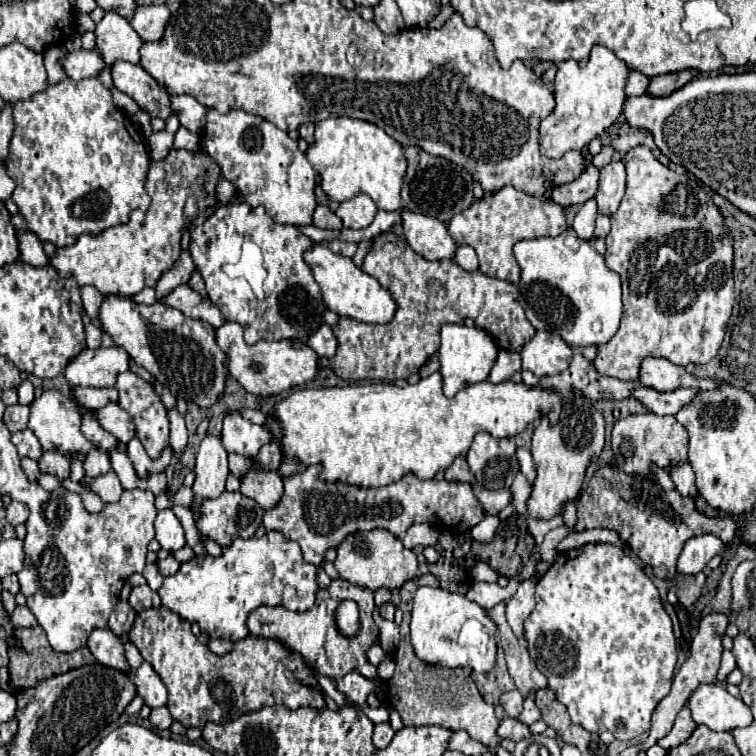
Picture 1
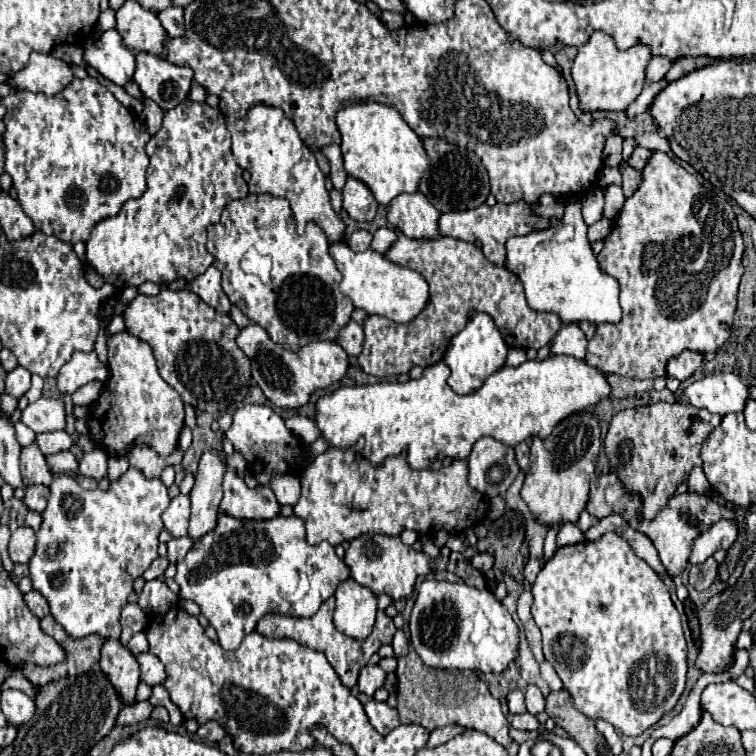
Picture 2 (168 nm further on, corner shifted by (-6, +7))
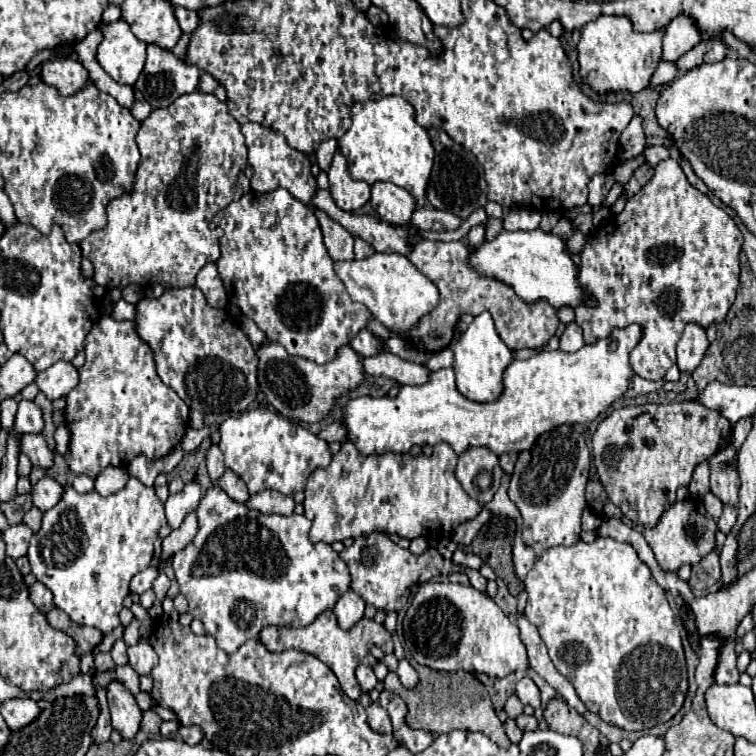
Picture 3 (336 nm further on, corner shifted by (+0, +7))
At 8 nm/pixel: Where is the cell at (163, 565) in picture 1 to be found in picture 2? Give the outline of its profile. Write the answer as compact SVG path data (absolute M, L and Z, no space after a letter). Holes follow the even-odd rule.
M157 558L157 560L153 560L153 562L151 562L151 566L143 572L145 582L149 582L149 580L155 580L155 578L163 576L163 574L165 574L165 570L167 570L167 566L169 566L169 560L167 560L167 558Z

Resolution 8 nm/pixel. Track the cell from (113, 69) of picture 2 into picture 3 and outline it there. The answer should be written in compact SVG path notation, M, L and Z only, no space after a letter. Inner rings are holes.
M123 20L101 24L103 40L99 44L97 62L119 84L133 86L145 64L145 42L139 42Z

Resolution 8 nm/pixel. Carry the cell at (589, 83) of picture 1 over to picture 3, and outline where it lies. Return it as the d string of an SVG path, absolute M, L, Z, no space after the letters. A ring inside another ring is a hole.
M599 16L597 20L581 28L579 74L595 92L641 92L661 60L663 30L651 34L637 34L631 30L631 22L623 16Z

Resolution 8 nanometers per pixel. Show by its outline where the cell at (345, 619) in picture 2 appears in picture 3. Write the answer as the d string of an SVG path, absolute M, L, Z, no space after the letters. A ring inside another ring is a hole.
M347 590L333 608L337 616L337 624L343 630L353 628L353 624L357 624L357 620L363 618L363 610L365 610L365 600L353 590Z

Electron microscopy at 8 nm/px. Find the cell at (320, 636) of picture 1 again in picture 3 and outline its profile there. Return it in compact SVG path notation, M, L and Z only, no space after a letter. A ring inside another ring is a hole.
M325 610L321 612L309 626L305 628L291 628L291 626L265 626L261 632L259 632L259 640L267 646L267 650L271 652L281 652L281 650L287 650L287 648L295 648L295 650L303 650L307 654L313 654L317 656L321 662L325 662L333 674L337 676L339 684L341 684L341 690L353 698L353 700L359 700L361 696L361 688L355 680L355 668L359 666L361 658L369 652L371 646L379 646L383 648L385 654L393 654L393 638L391 638L391 632L383 626L383 624L377 624L375 620L369 620L369 618L363 618L359 620L357 628L351 628L349 632L341 630L337 626L337 620L335 620L335 614L331 610Z

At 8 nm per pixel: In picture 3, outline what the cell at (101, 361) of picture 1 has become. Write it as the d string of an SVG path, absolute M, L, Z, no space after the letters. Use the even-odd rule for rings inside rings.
M57 362L47 370L39 372L35 378L35 384L49 400L57 400L67 396L77 386L77 380L79 380L77 372L79 370L71 362Z

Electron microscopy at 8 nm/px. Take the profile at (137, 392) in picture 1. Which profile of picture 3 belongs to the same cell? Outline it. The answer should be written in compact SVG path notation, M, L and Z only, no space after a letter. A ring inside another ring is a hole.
M111 316L101 318L85 338L87 362L79 368L79 384L67 394L67 426L71 430L71 444L67 452L67 464L75 474L87 474L95 478L107 466L127 466L135 456L145 454L149 460L163 458L183 438L189 426L187 404L161 382L155 372L155 360L145 342L135 332L133 322L117 322Z

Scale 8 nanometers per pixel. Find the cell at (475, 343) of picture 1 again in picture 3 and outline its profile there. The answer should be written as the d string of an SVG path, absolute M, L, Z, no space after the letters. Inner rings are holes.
M481 312L479 316L475 316L475 320L469 324L469 328L457 340L451 342L451 350L455 356L453 370L455 370L455 378L457 378L457 390L473 402L495 400L503 390L501 374L511 364L513 352L503 344L503 340L495 332L491 314Z

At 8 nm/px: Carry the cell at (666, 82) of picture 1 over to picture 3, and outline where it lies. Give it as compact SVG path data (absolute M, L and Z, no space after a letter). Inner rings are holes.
M711 38L711 40L703 40L699 42L695 48L691 48L687 54L683 54L675 66L681 70L681 72L687 72L699 64L705 64L705 62L719 62L723 60L727 54L727 46L723 40L719 38Z

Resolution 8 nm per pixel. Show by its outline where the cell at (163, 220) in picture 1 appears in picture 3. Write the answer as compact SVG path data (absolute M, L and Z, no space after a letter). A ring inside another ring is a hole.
M191 92L179 96L167 108L153 110L137 132L137 146L141 162L135 174L133 192L109 202L107 226L87 236L81 242L81 252L95 268L93 280L103 288L123 288L123 284L163 284L165 288L193 286L197 272L207 260L219 260L219 230L211 230L209 222L219 210L249 192L249 180L243 174L247 166L247 148L241 126L227 112L225 102L219 102L215 94Z

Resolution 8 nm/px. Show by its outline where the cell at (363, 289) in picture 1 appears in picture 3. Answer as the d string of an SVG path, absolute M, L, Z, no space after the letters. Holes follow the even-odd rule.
M379 254L365 260L345 260L335 262L335 274L345 284L353 302L361 302L369 308L373 318L377 318L389 330L409 330L417 324L417 320L433 310L439 300L439 292L435 284L425 278L405 256L401 254Z

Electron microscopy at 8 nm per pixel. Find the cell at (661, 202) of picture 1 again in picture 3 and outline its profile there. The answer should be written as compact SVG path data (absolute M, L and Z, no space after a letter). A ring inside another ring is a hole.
M667 158L659 162L653 178L639 194L629 198L623 212L615 216L615 224L595 230L581 252L579 282L599 302L597 308L575 308L575 318L583 328L585 342L595 344L597 340L609 338L615 328L639 324L643 336L633 352L629 352L629 364L637 376L645 380L661 380L675 364L675 344L681 338L685 324L695 322L707 330L711 324L721 324L725 320L739 286L741 244L743 234L735 220L687 182L677 160Z

